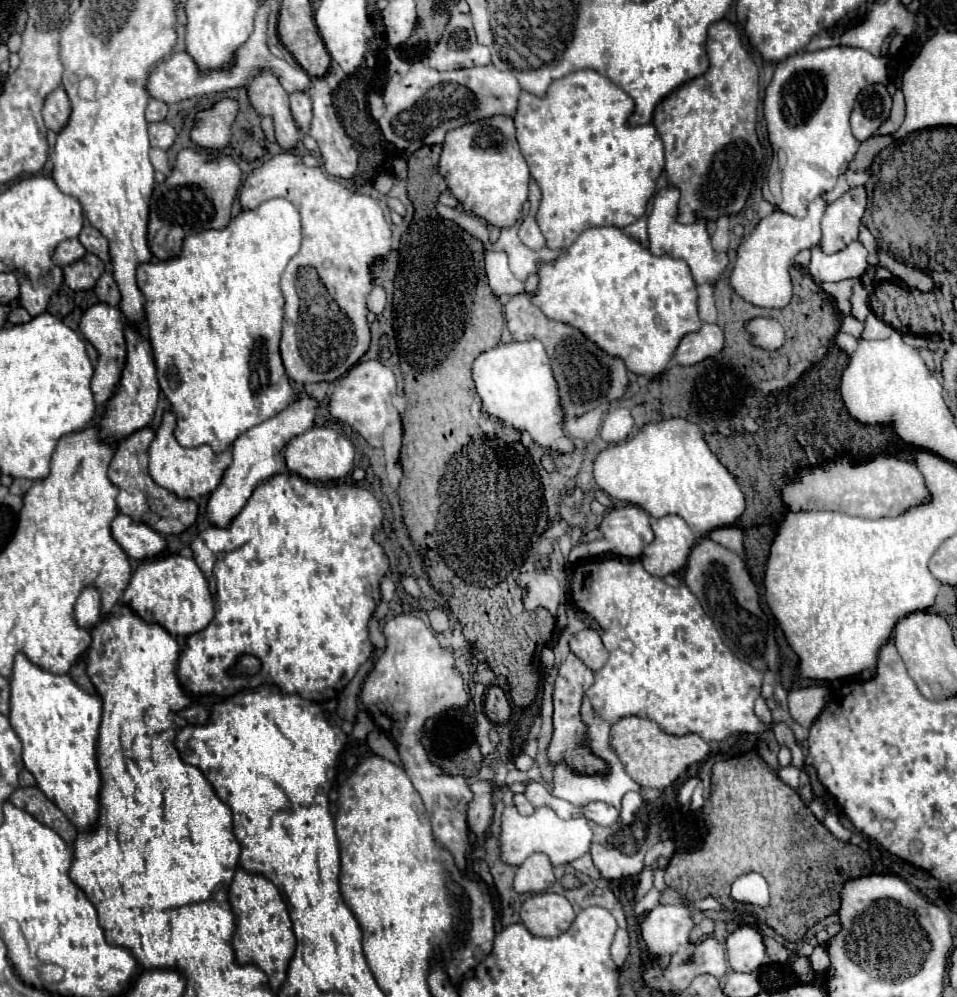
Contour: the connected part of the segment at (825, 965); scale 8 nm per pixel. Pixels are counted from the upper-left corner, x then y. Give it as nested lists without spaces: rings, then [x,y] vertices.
[[[815,947],[813,955],[811,955],[811,967],[817,971],[817,973],[823,973],[829,969],[829,955],[827,955],[827,949],[825,947]]]

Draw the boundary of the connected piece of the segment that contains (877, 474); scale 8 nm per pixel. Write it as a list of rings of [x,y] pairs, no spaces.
[[[884,455],[875,457],[871,463],[847,463],[847,459],[839,459],[839,463],[827,463],[827,467],[813,467],[801,471],[793,481],[789,481],[783,489],[783,501],[789,505],[791,511],[843,511],[847,515],[867,517],[867,519],[879,519],[879,517],[897,517],[911,507],[925,505],[931,501],[931,493],[925,485],[925,479],[921,471],[909,463],[895,456]]]

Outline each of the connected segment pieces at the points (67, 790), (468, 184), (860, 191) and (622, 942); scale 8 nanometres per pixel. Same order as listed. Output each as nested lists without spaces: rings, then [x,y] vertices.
[[[19,653],[11,675],[9,721],[23,743],[23,763],[37,779],[37,787],[65,813],[77,831],[89,831],[97,823],[101,807],[101,773],[97,767],[101,699],[81,691],[69,675],[43,671]]]
[[[497,115],[491,119],[483,119],[479,123],[467,123],[455,131],[449,131],[443,141],[443,151],[439,157],[439,173],[447,181],[451,195],[463,205],[465,211],[481,217],[491,227],[513,227],[521,217],[523,203],[527,201],[527,185],[529,185],[529,167],[519,151],[515,139],[515,125],[511,117]]]
[[[863,187],[851,189],[837,201],[829,203],[821,221],[823,253],[829,253],[829,255],[837,253],[857,239],[865,205],[867,205],[867,195]]]
[[[617,929],[615,933],[615,941],[611,945],[611,957],[615,963],[625,963],[629,955],[629,937],[627,937],[627,931],[625,929]]]

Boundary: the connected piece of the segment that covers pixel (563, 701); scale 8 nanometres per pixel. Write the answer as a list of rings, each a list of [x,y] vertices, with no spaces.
[[[569,653],[567,659],[559,667],[559,675],[555,681],[555,691],[553,691],[553,703],[555,703],[553,729],[555,731],[553,731],[553,741],[549,745],[549,759],[553,763],[567,759],[567,763],[571,763],[571,767],[579,767],[579,771],[603,771],[603,763],[599,763],[599,759],[591,759],[587,751],[579,751],[579,747],[575,747],[575,743],[583,743],[583,723],[579,719],[579,707],[591,683],[593,683],[593,671],[587,669],[579,657]]]

